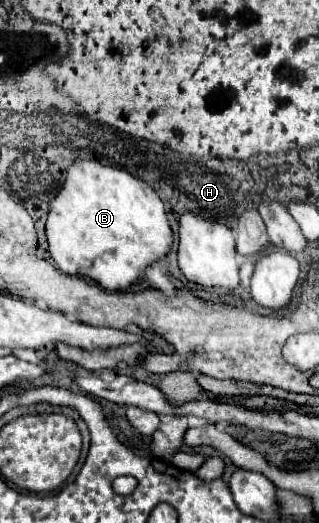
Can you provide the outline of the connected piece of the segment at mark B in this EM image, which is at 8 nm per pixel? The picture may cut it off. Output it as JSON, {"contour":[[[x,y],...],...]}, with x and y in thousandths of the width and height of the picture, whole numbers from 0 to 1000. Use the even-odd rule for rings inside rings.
{"contour":[[[241,310],[216,321],[204,356],[154,398],[147,455],[185,516],[285,532],[348,558],[392,558],[448,539],[455,512],[524,493],[542,470],[542,440],[480,359],[392,325],[310,310]]]}

